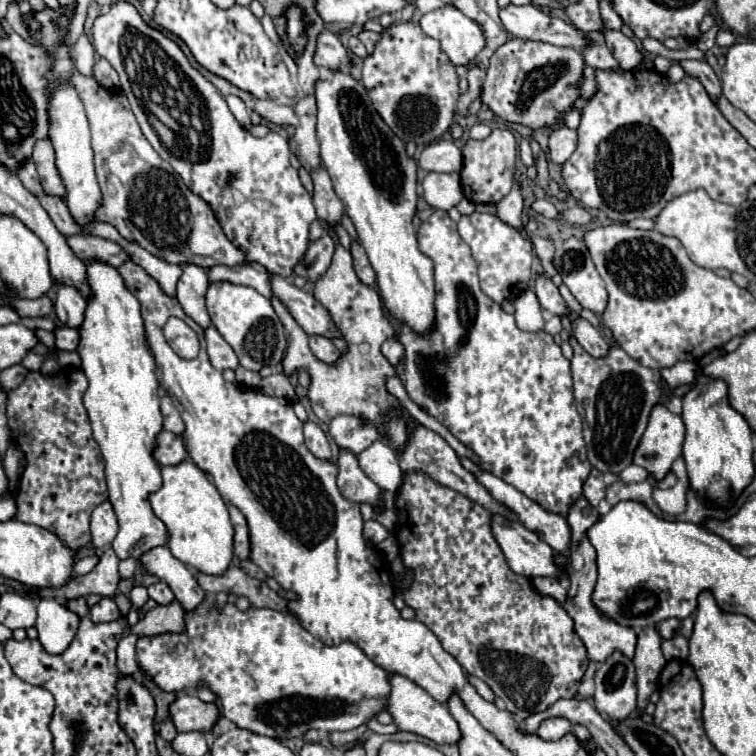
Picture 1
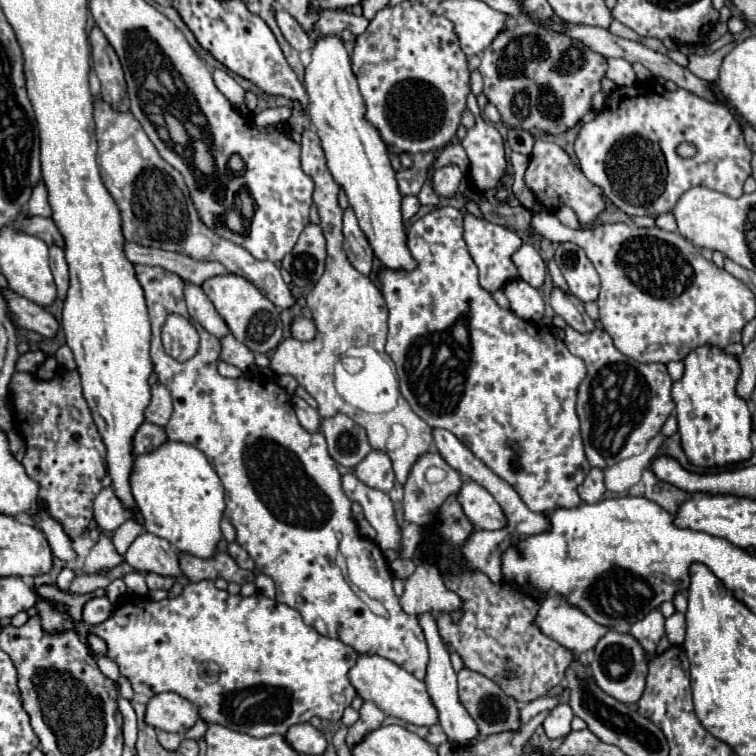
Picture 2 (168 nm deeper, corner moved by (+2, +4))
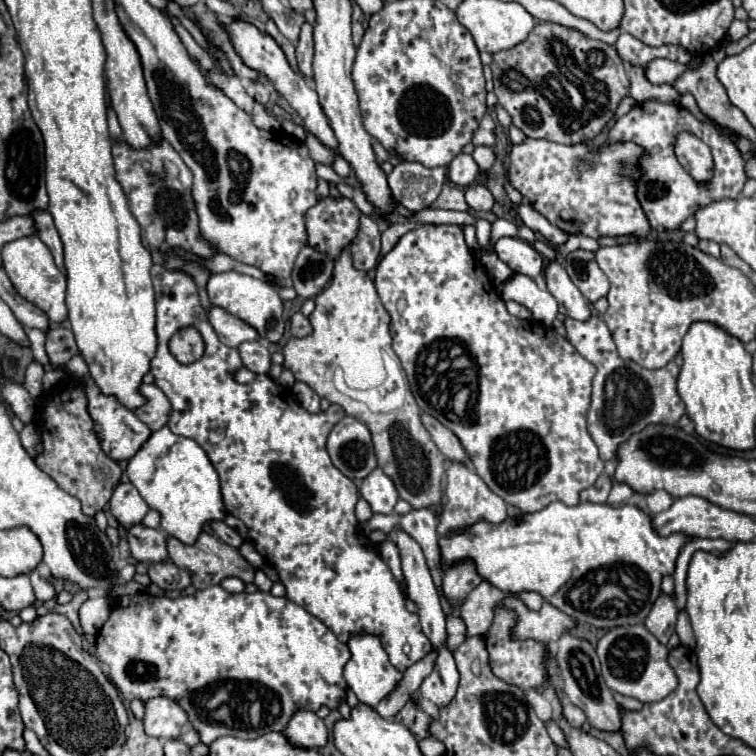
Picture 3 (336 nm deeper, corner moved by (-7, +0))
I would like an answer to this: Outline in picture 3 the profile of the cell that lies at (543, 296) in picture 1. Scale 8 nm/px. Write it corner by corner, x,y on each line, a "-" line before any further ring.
502,237
494,245
498,257
514,271
528,275
530,279
536,279
544,271
542,255
526,241
514,239
514,237

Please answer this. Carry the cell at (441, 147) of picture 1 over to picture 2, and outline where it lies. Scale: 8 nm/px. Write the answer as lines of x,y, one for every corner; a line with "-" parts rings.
417,153
413,155
413,165
409,169
397,171
397,183
401,195
417,195
421,191
433,161
435,161
435,153

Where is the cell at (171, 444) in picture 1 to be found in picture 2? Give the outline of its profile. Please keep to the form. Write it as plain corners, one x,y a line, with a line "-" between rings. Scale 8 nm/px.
141,423
137,433
133,435
133,455
143,455
143,453
159,447
165,441
167,441
167,435
161,427
157,427
153,423

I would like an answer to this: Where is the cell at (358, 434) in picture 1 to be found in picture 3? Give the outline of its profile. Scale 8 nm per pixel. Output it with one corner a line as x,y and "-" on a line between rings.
344,417
332,429
326,447
332,463
354,481
364,479
378,465
370,431
354,417

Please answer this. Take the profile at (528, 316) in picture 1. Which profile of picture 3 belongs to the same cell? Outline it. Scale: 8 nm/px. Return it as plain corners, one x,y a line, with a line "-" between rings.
512,275
502,287
500,287
500,295
504,301
516,301
520,305
524,305
532,317
540,323
544,323
546,327
552,325
552,321
558,315
558,303
556,299
548,293
542,291
530,277
526,275

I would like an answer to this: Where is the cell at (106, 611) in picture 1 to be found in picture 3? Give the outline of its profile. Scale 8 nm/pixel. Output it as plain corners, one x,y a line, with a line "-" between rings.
96,597
96,599
88,599
82,607
80,607
80,623
82,623
82,631
86,635
96,635
102,627
102,623
106,623
106,619
110,617
110,599
108,597

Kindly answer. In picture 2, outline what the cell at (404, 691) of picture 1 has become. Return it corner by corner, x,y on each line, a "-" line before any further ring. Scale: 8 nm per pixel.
359,655
357,663
347,673
351,685
363,701
375,701
375,705
385,713
399,717
413,725
435,725
437,711
433,711
433,703
429,703
429,695
425,691
425,683
407,673
403,667
379,655

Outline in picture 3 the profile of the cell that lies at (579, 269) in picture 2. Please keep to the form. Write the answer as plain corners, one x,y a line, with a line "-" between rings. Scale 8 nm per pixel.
572,251
566,257
566,271
572,283
580,289
580,293
590,301
596,303
598,299
608,295
610,281
598,267
594,253
590,251

